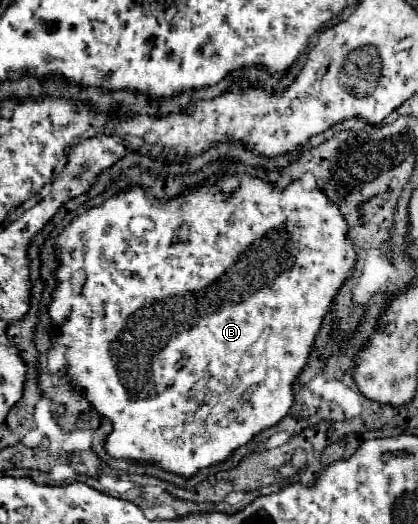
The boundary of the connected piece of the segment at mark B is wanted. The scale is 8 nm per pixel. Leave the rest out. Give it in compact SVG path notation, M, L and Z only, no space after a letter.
M248 174L240 178L226 176L218 180L218 184L190 190L170 202L148 198L142 188L130 188L68 224L56 244L60 248L60 268L56 274L60 286L48 310L52 320L58 324L54 342L68 346L66 374L70 382L76 388L86 390L86 398L96 412L114 424L114 430L106 440L106 452L130 462L142 460L160 464L164 470L186 478L194 476L204 466L224 462L238 446L248 444L258 432L274 426L288 414L294 400L292 384L308 362L324 312L328 312L328 304L350 276L356 260L356 248L348 240L348 222L342 218L338 206L326 198L326 194L318 188L306 192L300 180L280 192L272 184Z

